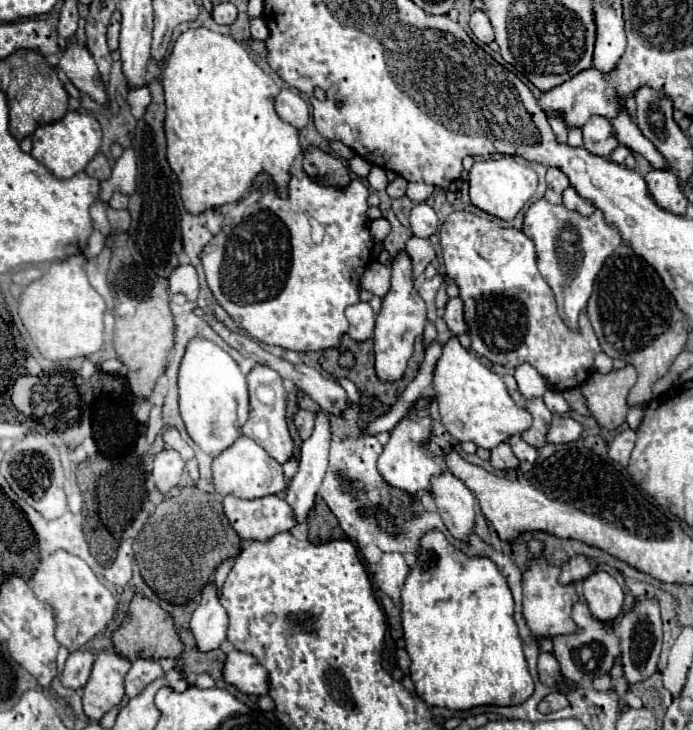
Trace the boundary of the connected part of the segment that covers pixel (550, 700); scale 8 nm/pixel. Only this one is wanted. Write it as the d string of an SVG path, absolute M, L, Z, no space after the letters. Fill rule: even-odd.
M552 693L548 695L540 705L538 705L538 711L542 713L550 713L550 711L558 711L562 707L568 705L568 699L562 695L562 693Z

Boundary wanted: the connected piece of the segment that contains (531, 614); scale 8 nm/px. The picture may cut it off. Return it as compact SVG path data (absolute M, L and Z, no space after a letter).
M530 541L528 545L534 551L534 561L530 563L528 571L524 571L524 575L522 575L522 587L524 587L524 617L526 617L528 627L532 629L534 635L546 635L546 637L564 635L564 633L576 633L578 627L570 619L572 605L578 601L578 595L574 591L574 585L560 585L558 583L560 569L558 567L548 567L548 563L542 559L542 555L540 555L542 543Z

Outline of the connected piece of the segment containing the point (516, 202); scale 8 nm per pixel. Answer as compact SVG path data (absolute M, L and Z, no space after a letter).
M498 154L496 157L486 157L486 159L476 159L472 169L470 169L470 201L504 221L512 221L516 213L528 203L528 199L534 195L536 185L538 185L538 175L534 169L524 165L524 158L517 155Z

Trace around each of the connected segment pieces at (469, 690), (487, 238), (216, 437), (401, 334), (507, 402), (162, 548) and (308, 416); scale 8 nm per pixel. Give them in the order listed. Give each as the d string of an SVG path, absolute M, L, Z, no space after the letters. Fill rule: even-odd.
M440 531L420 539L416 567L402 587L402 627L405 649L412 659L410 677L418 697L430 707L466 711L480 705L522 705L534 693L534 681L522 651L514 621L514 601L496 565L486 557L466 557L454 549Z
M458 211L446 217L440 229L440 245L446 263L446 275L458 285L460 299L464 301L464 317L472 337L472 351L490 359L494 365L518 367L522 363L530 363L558 391L580 387L588 379L588 373L594 371L594 357L600 353L600 345L588 315L586 311L580 313L576 329L570 329L562 321L556 311L554 293L538 271L534 243L520 229L498 227L490 219Z
M202 337L188 341L178 369L178 393L180 415L186 431L190 439L208 455L216 457L240 437L240 429L246 423L250 411L248 385L246 375L240 371L238 363L222 347Z
M402 251L398 257L394 257L390 269L392 269L392 287L390 293L382 299L382 311L376 315L376 329L374 329L376 375L380 377L380 381L388 381L388 383L404 377L406 363L414 351L414 341L418 335L422 335L426 325L426 305L414 289L410 257Z
M456 335L446 341L436 363L432 399L438 403L442 425L454 439L458 439L460 443L474 441L478 447L484 449L492 449L498 443L508 441L508 437L522 433L532 423L530 413L518 407L508 395L502 377L484 367L478 355L466 351Z
M184 487L178 495L168 495L134 541L136 561L146 585L172 605L198 601L212 573L230 557L240 553L240 537L210 493L198 487Z
M298 409L296 415L294 415L294 423L296 423L296 429L298 429L300 437L308 439L312 435L312 429L314 429L314 413Z

